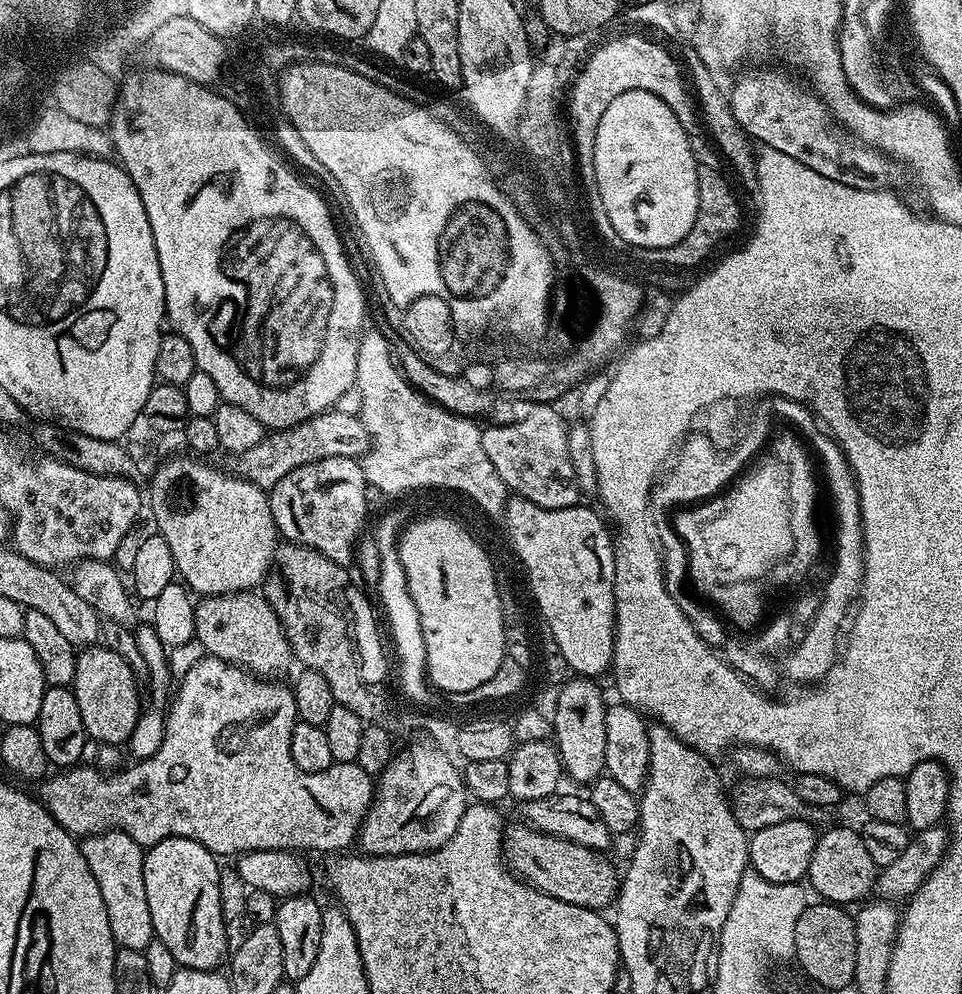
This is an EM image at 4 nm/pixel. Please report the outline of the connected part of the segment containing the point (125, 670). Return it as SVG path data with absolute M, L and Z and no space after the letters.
M89 646L77 655L72 693L78 698L78 710L82 710L84 731L100 744L127 745L130 734L142 711L140 688L136 672L114 650L103 646Z

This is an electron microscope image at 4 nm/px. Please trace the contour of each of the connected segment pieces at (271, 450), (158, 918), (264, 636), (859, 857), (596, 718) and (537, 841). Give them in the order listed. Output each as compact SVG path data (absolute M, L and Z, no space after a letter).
M339 410L319 412L289 428L269 431L258 446L250 446L250 450L235 457L234 472L254 486L271 490L290 470L298 470L298 466L322 462L322 458L359 458L368 451L369 443L368 431L359 415Z
M171 836L144 853L144 881L146 882L146 903L150 906L150 918L155 939L160 940L174 954L181 968L201 968L207 972L219 969L230 952L228 928L218 898L218 878L221 865L217 857L198 842L190 838Z
M259 591L205 596L197 599L195 605L195 639L200 641L209 657L239 665L263 678L280 678L288 667L293 667L292 647L286 638L284 627Z
M855 827L832 828L829 832L819 833L806 880L807 883L812 883L812 888L820 895L817 897L821 901L841 906L853 906L852 904L856 903L859 905L865 898L873 895L877 875L878 869L874 858L870 858L866 842L862 842Z
M586 676L565 679L557 696L557 706L550 725L567 779L569 776L583 786L591 785L602 775L606 758L606 699L596 684L599 683L595 679Z
M523 822L509 823L504 829L504 863L512 873L526 881L531 888L550 894L550 898L558 898L562 902L570 902L574 906L604 910L611 905L618 895L618 868L607 860L607 855L595 852L592 848L578 846L566 838L558 838L554 834L539 832Z

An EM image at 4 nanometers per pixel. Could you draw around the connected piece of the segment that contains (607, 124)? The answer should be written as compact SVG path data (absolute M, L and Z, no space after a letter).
M634 89L629 92L618 94L606 109L602 120L598 123L597 136L594 138L594 162L596 163L595 173L599 173L599 181L597 182L598 193L601 194L602 205L605 207L606 215L610 218L610 223L614 226L614 230L623 238L625 245L632 244L637 250L645 248L662 248L674 246L678 242L682 242L682 238L686 238L686 234L690 234L690 226L694 226L694 220L698 215L698 158L692 153L692 144L690 134L682 126L682 122L678 122L678 118L674 118L674 110L670 110L670 106L662 102L652 93L646 90Z

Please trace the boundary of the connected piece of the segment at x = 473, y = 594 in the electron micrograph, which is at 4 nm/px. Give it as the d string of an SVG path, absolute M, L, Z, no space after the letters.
M424 516L416 521L413 519L400 533L399 549L410 598L414 600L418 617L421 618L431 687L461 694L490 682L490 678L496 676L501 633L491 573L485 559L489 549L480 545L458 521L451 520L448 516Z

